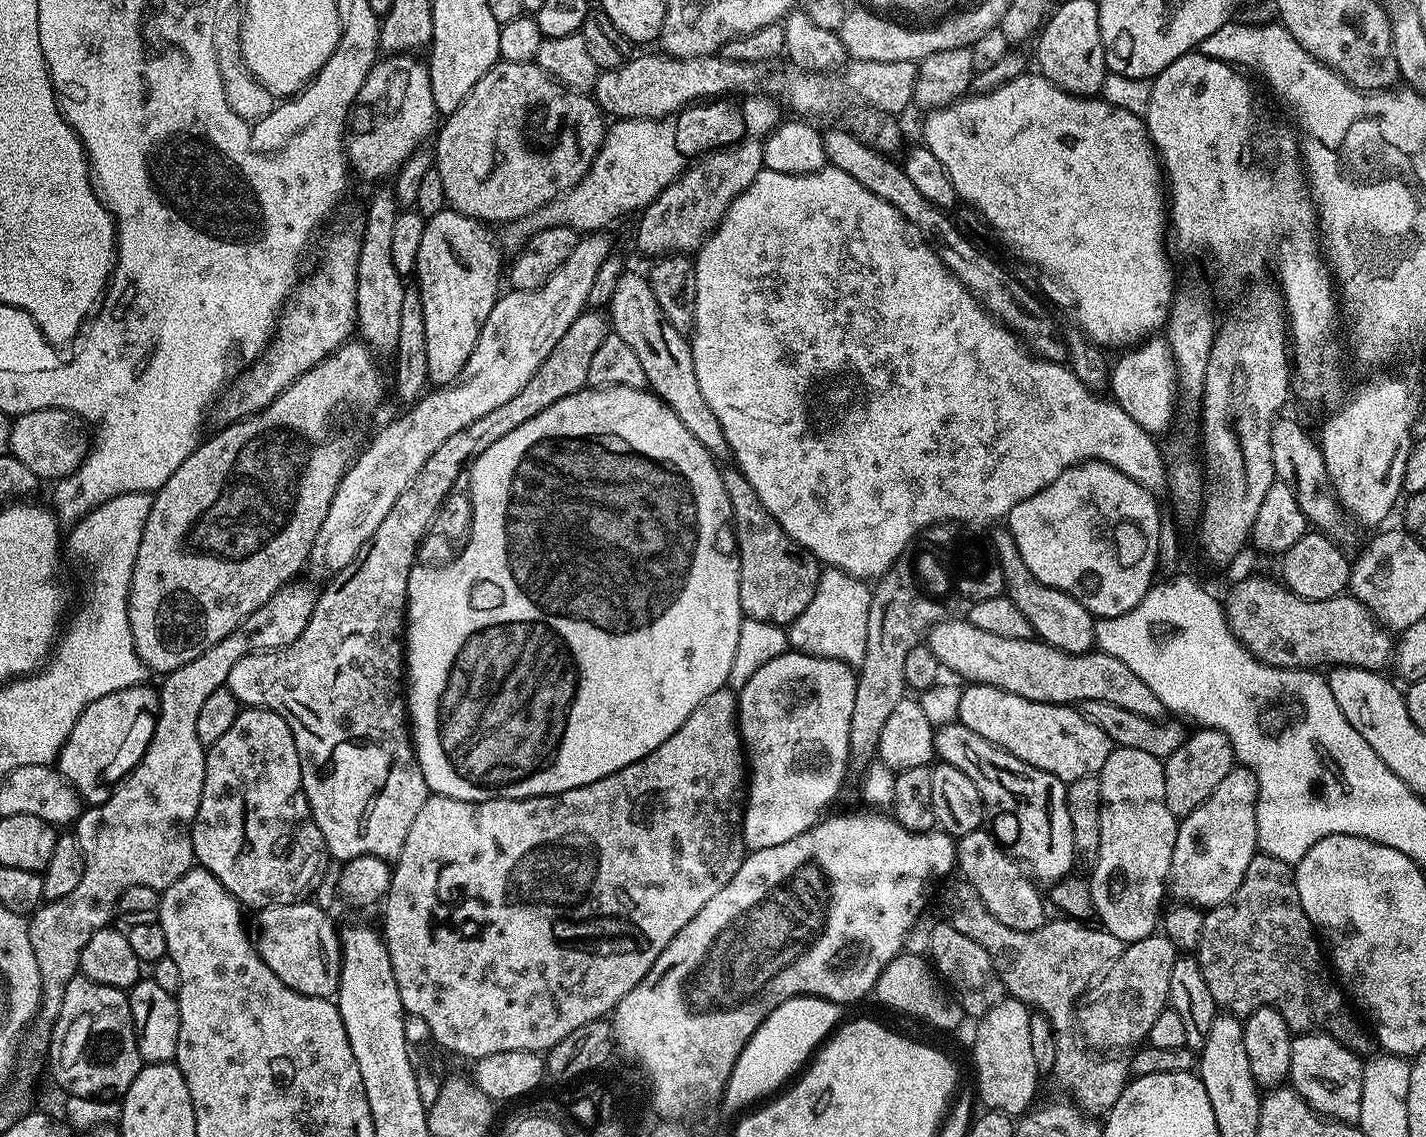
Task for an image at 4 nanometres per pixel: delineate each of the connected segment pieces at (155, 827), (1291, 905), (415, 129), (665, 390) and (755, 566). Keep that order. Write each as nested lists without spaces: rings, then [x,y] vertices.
[[[294,586],[281,588],[261,608],[254,610],[250,618],[246,618],[232,633],[222,638],[222,642],[210,646],[210,650],[186,662],[186,666],[178,666],[163,677],[164,685],[159,685],[158,688],[160,712],[156,716],[154,734],[150,738],[150,746],[146,746],[146,754],[142,754],[135,770],[105,795],[109,796],[101,804],[96,804],[93,808],[85,807],[80,819],[75,821],[74,835],[84,855],[82,882],[78,882],[78,886],[74,886],[74,890],[70,890],[66,898],[58,898],[36,908],[28,920],[28,933],[35,957],[38,958],[40,987],[45,1001],[59,1001],[63,988],[80,972],[80,951],[100,928],[109,927],[111,920],[108,919],[114,916],[116,899],[122,890],[130,886],[150,886],[163,890],[178,882],[178,878],[182,878],[182,874],[186,874],[194,866],[192,823],[196,821],[202,798],[206,755],[205,744],[198,742],[198,710],[202,710],[206,698],[210,698],[214,690],[227,685],[230,670],[234,670],[234,666],[242,658],[246,658],[251,652],[290,646],[290,642],[294,642],[298,634],[306,630],[310,614],[314,614],[316,601],[313,593],[292,587]]]
[[[1258,854],[1252,859],[1250,866],[1246,866],[1246,878],[1242,882],[1242,886],[1238,886],[1238,890],[1225,904],[1217,904],[1216,907],[1207,909],[1198,945],[1198,959],[1200,962],[1200,969],[1202,970],[1202,976],[1206,978],[1206,986],[1210,986],[1210,994],[1216,999],[1217,1005],[1220,1005],[1223,1009],[1231,1010],[1235,1015],[1246,1018],[1250,1013],[1259,1008],[1276,1008],[1278,1014],[1282,1014],[1282,1018],[1288,1023],[1288,1027],[1293,1033],[1303,1034],[1313,1031],[1313,1029],[1327,1032],[1328,1035],[1334,1037],[1335,1040],[1341,1040],[1347,1048],[1357,1054],[1363,1053],[1363,1048],[1367,1046],[1368,1040],[1364,1037],[1363,1030],[1356,1025],[1355,1018],[1347,1016],[1347,1014],[1344,1013],[1344,1000],[1346,1001],[1345,993],[1337,987],[1333,977],[1330,975],[1330,968],[1326,963],[1325,949],[1318,939],[1318,932],[1311,918],[1306,914],[1306,910],[1302,910],[1302,902],[1298,898],[1298,890],[1296,889],[1295,875],[1293,869],[1286,862],[1282,862],[1273,856],[1265,856],[1263,854]]]
[[[412,58],[405,60],[408,60],[405,64],[396,64],[385,72],[380,66],[373,67],[360,91],[360,100],[376,104],[376,112],[372,108],[357,107],[354,112],[354,131],[346,140],[346,151],[355,175],[357,172],[368,180],[376,180],[372,182],[381,181],[378,179],[390,172],[399,172],[412,152],[421,147],[424,136],[431,130],[433,133],[438,124],[427,67],[423,63],[415,64]]]
[[[625,270],[618,278],[618,286],[614,286],[614,294],[610,301],[611,308],[611,327],[614,329],[615,335],[620,336],[622,342],[626,342],[626,346],[630,346],[630,350],[634,350],[634,354],[638,354],[638,362],[642,362],[642,370],[646,370],[646,378],[654,395],[666,407],[674,410],[674,414],[680,419],[682,426],[686,426],[686,430],[690,430],[690,434],[694,434],[694,438],[698,438],[698,442],[707,452],[711,452],[716,458],[727,457],[729,455],[728,443],[722,434],[720,423],[714,418],[710,408],[706,406],[706,400],[702,398],[702,390],[698,390],[689,341],[664,317],[662,307],[658,304],[654,290],[649,284],[649,277],[644,274],[639,276],[632,270]]]
[[[739,467],[724,468],[720,478],[726,486],[726,494],[732,507],[732,527],[736,533],[736,552],[740,556],[740,610],[747,619],[761,620],[771,624],[787,626],[814,598],[814,590],[820,581],[821,565],[815,556],[804,551],[782,531],[777,522],[762,506],[758,494],[750,486],[747,478],[740,473]]]

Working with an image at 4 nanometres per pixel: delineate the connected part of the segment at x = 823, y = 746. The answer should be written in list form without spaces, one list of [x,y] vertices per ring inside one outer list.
[[[789,650],[754,670],[754,678],[739,689],[738,727],[746,753],[746,792],[748,788],[748,805],[742,808],[742,844],[748,852],[782,846],[782,842],[798,838],[818,823],[825,815],[824,807],[839,794],[848,776],[856,704],[858,708],[858,680],[852,672],[840,660]]]

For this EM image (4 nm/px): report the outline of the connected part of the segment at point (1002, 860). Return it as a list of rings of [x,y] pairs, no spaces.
[[[977,830],[972,833],[967,833],[965,836],[959,837],[956,840],[956,862],[961,872],[963,879],[974,886],[974,890],[978,890],[978,894],[982,894],[982,902],[986,902],[986,908],[1000,922],[1006,922],[1006,926],[1010,926],[1016,930],[1034,930],[1038,926],[1042,926],[1046,922],[1044,916],[1044,908],[1046,909],[1046,900],[1039,892],[1037,881],[1004,848],[985,830]]]

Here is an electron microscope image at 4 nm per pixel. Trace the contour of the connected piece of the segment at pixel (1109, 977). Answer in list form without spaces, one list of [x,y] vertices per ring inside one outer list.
[[[1162,932],[1127,945],[1099,979],[1091,993],[1092,1000],[1079,1011],[1078,1018],[1087,1039],[1120,1048],[1135,1047],[1145,1041],[1155,1019],[1168,1006],[1171,971],[1179,955],[1176,944]]]

